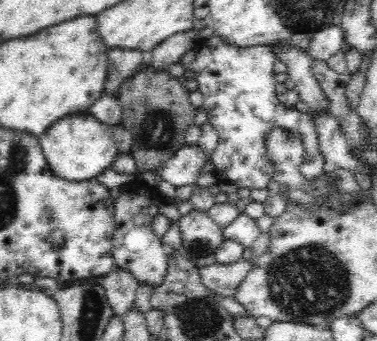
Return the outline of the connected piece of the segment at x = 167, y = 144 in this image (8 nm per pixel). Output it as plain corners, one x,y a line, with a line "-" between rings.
142,64
138,70
135,70
127,79
121,82
117,93
122,107
120,123
133,137
131,154
138,162
137,172
159,171
162,163
184,146
187,130
194,124
194,117
197,114
197,108
189,102
189,94
184,79
172,76
169,69
159,70
145,64

